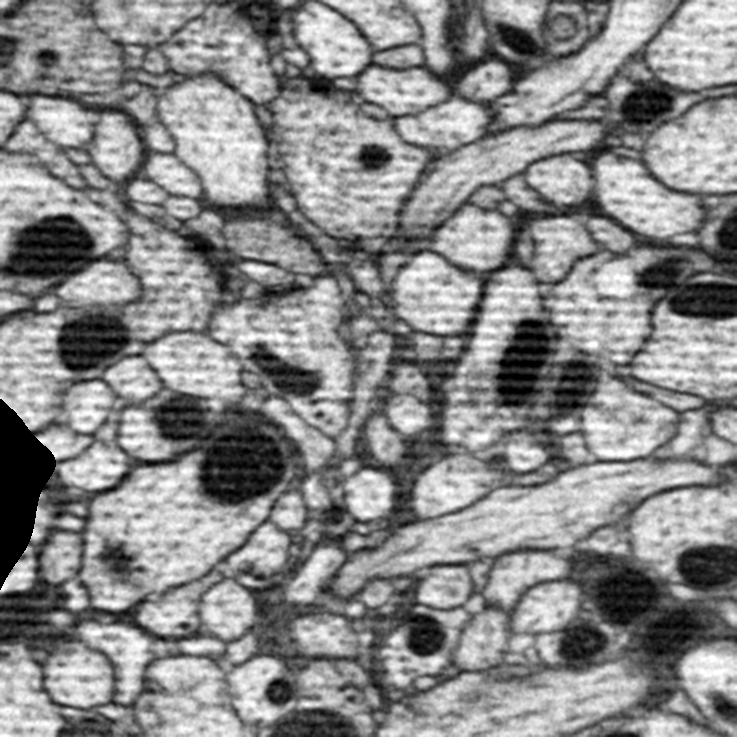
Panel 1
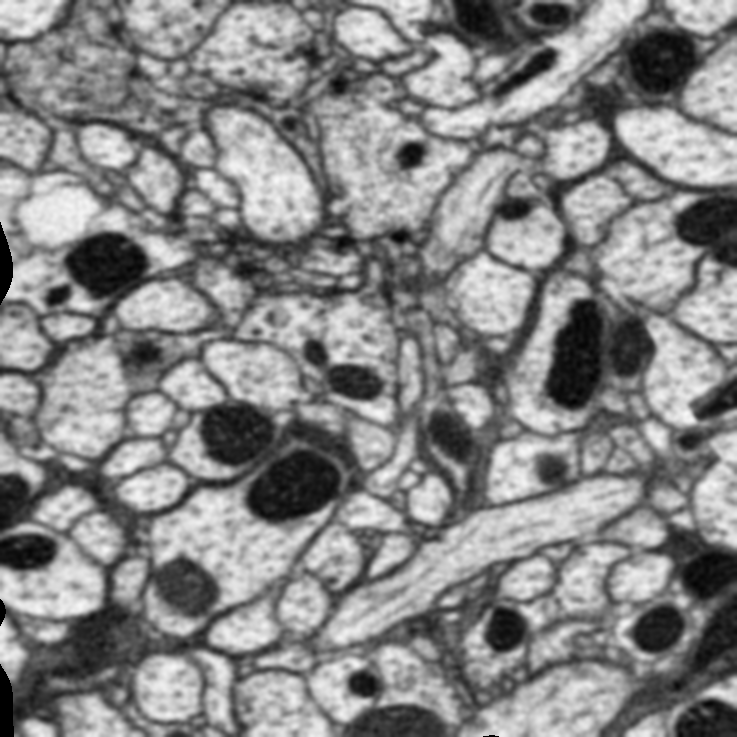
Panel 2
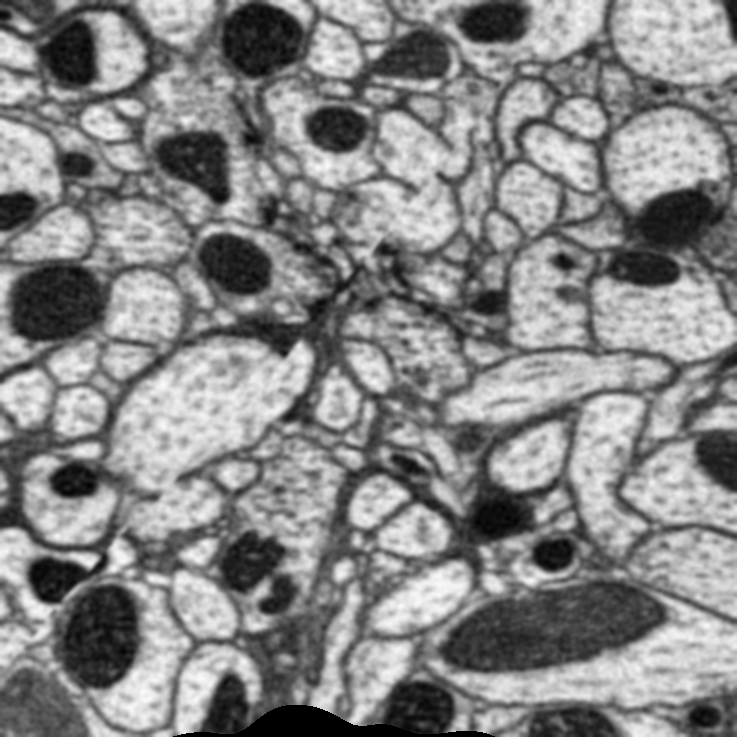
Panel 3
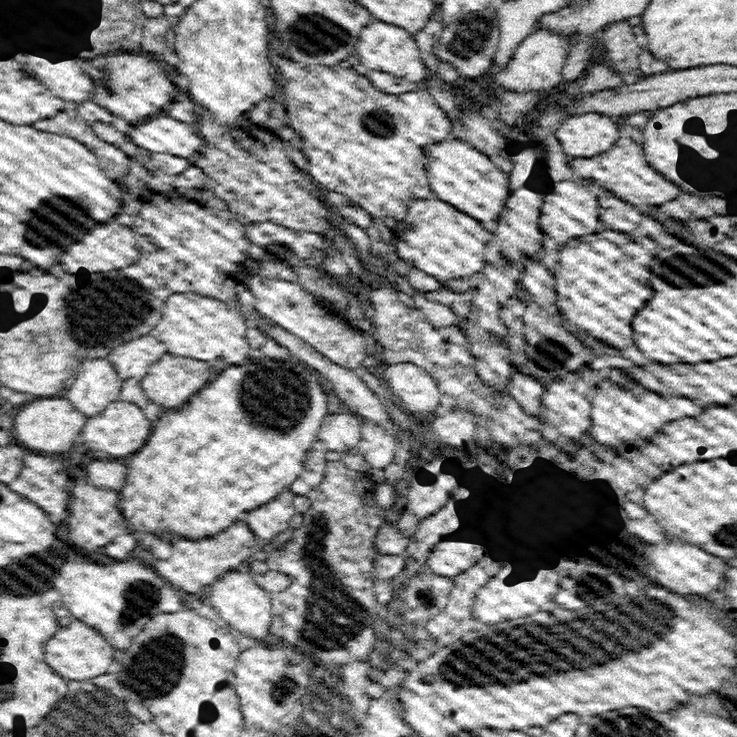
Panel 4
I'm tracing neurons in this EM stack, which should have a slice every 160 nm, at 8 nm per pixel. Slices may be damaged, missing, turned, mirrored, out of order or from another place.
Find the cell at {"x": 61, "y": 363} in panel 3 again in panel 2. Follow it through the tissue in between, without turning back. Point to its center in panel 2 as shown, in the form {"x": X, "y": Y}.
{"x": 188, "y": 384}

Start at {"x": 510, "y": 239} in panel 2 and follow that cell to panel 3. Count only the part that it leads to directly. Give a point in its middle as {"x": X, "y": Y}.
{"x": 408, "y": 150}

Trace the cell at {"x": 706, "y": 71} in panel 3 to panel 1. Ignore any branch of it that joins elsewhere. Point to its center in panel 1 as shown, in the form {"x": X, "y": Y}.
{"x": 718, "y": 34}

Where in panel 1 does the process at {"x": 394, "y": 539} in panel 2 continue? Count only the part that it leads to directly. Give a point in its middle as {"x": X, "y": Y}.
{"x": 309, "y": 588}

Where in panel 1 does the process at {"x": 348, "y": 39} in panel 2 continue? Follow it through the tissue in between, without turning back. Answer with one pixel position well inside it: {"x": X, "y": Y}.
{"x": 336, "y": 47}

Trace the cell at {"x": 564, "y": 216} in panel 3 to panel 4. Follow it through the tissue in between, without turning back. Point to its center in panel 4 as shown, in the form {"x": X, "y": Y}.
{"x": 615, "y": 215}

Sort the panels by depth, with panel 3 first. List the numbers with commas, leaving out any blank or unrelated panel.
3, 4, 1, 2

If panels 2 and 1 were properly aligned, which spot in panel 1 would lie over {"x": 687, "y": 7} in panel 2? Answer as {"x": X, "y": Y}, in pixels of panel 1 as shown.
{"x": 670, "y": 54}

